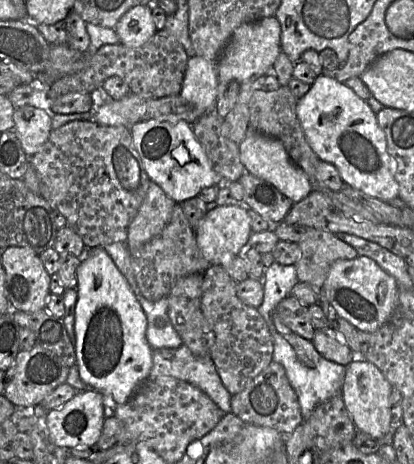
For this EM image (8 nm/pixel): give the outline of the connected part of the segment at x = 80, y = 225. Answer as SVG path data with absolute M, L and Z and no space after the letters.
M91 120L68 122L52 129L40 151L29 158L39 180L39 195L52 209L59 210L67 225L83 240L88 248L104 247L112 243L127 245L128 229L137 215L150 185L150 178L136 151L129 128L102 126Z

